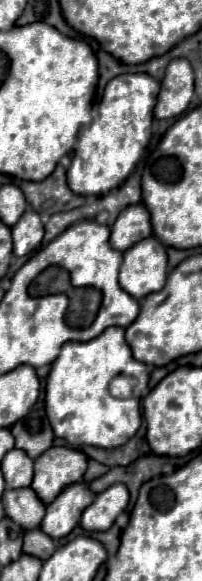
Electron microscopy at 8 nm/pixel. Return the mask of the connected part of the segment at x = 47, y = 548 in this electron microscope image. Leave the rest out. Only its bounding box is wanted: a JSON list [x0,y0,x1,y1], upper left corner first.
[23,528,55,560]

